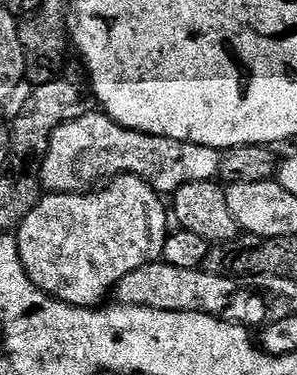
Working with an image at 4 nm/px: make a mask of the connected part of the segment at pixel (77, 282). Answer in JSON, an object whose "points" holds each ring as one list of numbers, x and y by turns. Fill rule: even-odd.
{"points":[[122,175,112,178,96,191,46,192,38,200,32,215,19,226,22,240,34,241,35,277,45,291,69,299,80,298,77,296,85,293,84,300,97,307,108,293,110,296,116,290,126,274,124,268,100,269,100,265,113,265,129,257,128,268,138,269,158,260,164,254,165,241,171,234,171,213,165,210,160,195,152,187,144,176],[113,197,129,197,129,205]]}

